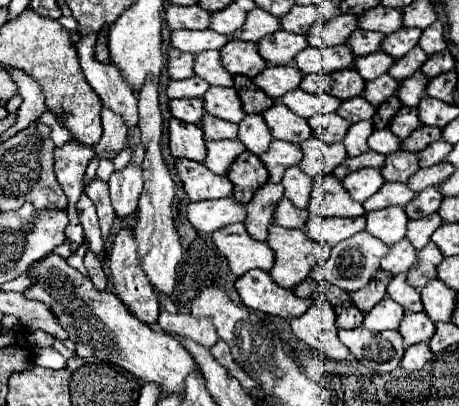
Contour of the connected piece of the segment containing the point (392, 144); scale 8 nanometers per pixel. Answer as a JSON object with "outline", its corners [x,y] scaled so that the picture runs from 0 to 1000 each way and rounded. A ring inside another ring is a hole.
{"outline":[[[832,315],[810,325],[810,335],[802,340],[802,360],[828,379],[858,379],[876,365],[876,345],[850,315]]]}

